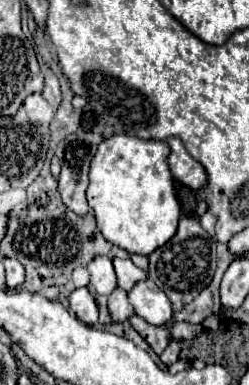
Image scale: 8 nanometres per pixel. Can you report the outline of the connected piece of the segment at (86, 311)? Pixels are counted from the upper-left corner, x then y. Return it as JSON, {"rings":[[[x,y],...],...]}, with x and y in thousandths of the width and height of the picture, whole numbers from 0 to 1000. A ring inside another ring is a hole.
{"rings":[[[349,745],[301,751],[285,761],[285,771],[277,771],[277,787],[285,787],[285,808],[309,818],[309,829],[325,829],[349,844],[390,844],[398,808],[390,808],[382,777],[365,771],[365,761],[357,761]]]}

